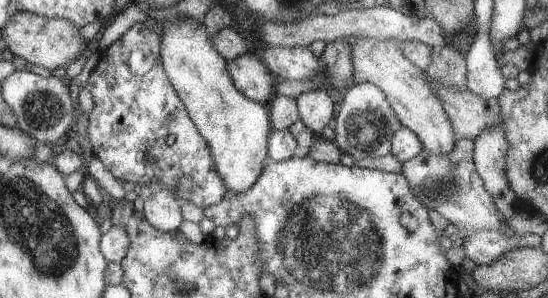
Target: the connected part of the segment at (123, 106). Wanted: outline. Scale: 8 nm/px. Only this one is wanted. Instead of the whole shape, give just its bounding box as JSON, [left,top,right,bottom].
[82,22,227,209]

